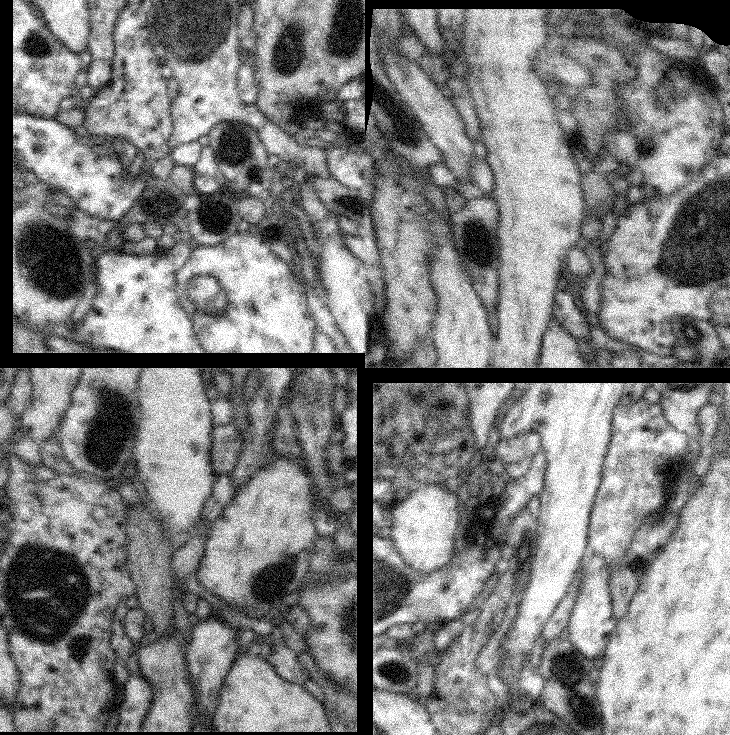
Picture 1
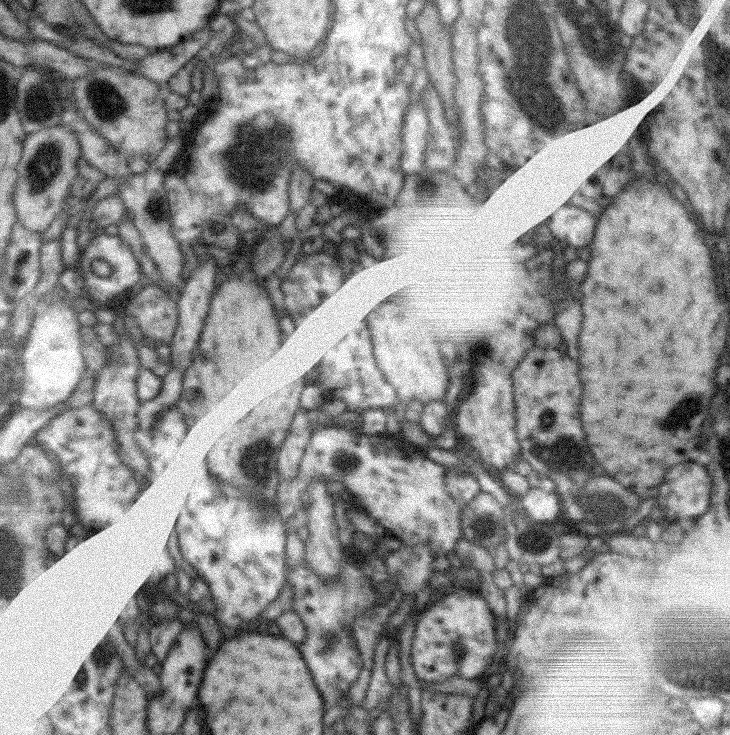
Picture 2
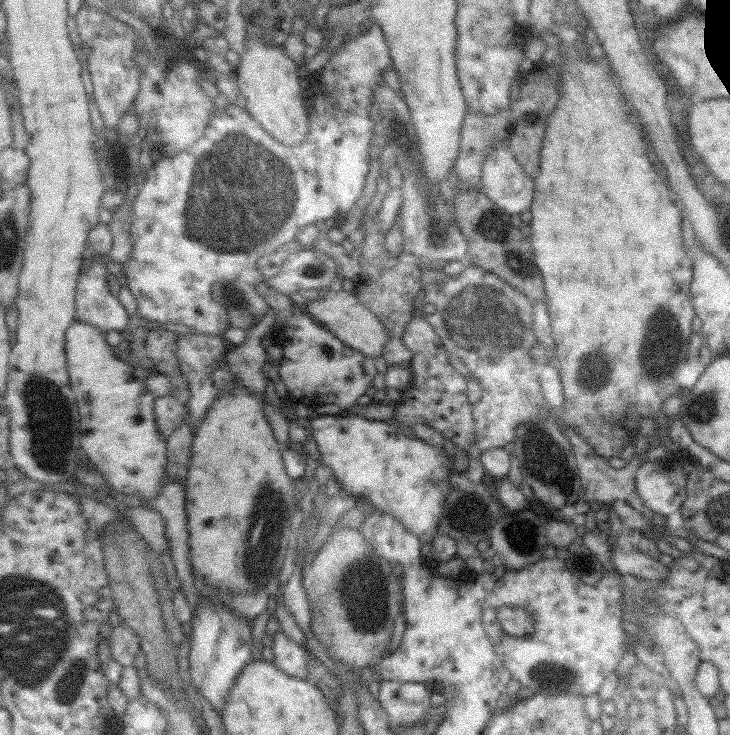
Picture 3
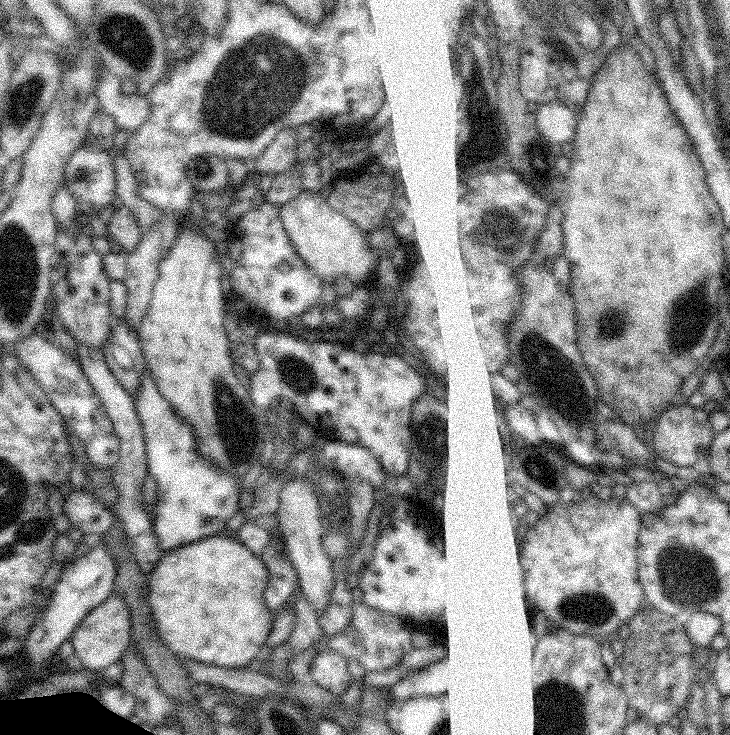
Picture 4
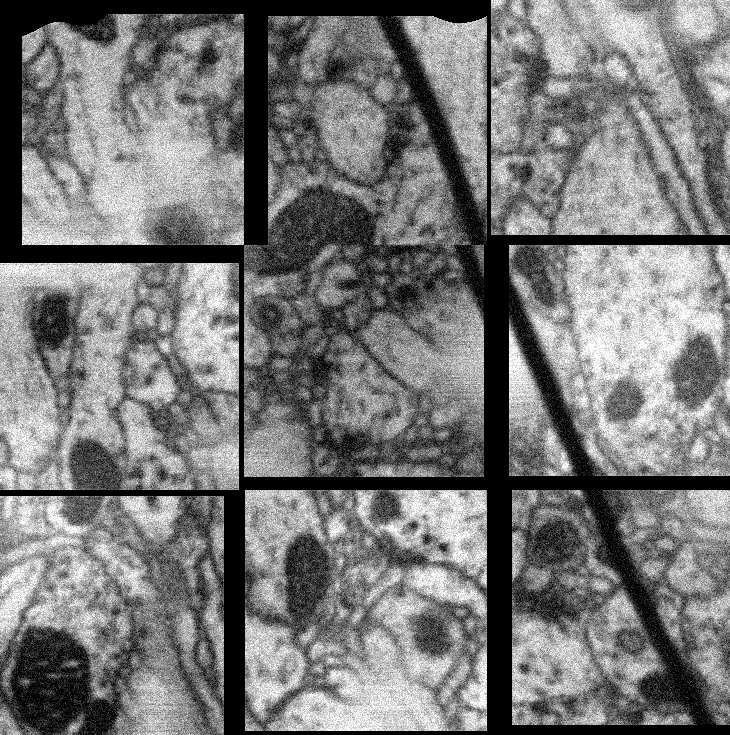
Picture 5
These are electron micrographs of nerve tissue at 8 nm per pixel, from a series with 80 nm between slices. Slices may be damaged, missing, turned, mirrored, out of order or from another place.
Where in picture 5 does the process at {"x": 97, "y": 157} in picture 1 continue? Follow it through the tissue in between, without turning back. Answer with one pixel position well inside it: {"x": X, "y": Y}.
{"x": 420, "y": 517}

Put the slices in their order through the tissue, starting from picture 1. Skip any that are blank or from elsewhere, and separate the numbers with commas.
1, 3, 5, 4, 2

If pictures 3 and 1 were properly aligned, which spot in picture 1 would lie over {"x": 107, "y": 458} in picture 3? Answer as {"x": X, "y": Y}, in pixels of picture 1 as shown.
{"x": 153, "y": 469}

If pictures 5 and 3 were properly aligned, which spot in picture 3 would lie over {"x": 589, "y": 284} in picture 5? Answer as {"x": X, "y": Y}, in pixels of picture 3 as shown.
{"x": 559, "y": 255}

